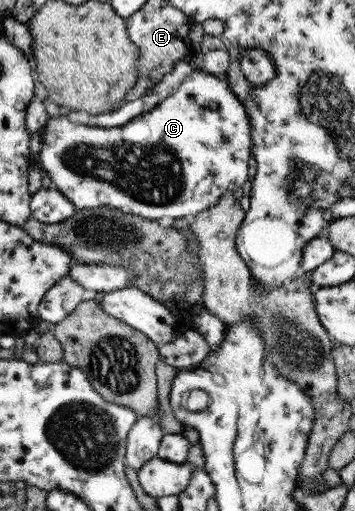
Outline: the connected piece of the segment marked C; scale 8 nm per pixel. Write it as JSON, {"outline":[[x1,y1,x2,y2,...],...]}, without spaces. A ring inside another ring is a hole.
{"outline":[[198,69,184,78,182,84,170,96,154,106,154,109,150,110,150,112,134,117,134,119,119,127,90,127,89,125,71,122,67,115,62,112,60,115,57,112,51,114,48,121,46,121,46,125,40,130,42,148,39,159,41,160,44,171,48,174,50,180,53,181,52,186,57,191,60,191,77,210,98,208,116,209,116,211,122,211,122,213,138,215,146,220,164,220,167,222,179,218,191,219,202,213,202,211,206,211,206,209,214,208,224,195,234,194,248,180,248,160,252,154,252,135,250,135,250,130,252,130,252,127,250,127,248,113,246,113,244,105,238,101,238,97,230,91,227,75,216,77,216,75,208,73,208,71]]}

